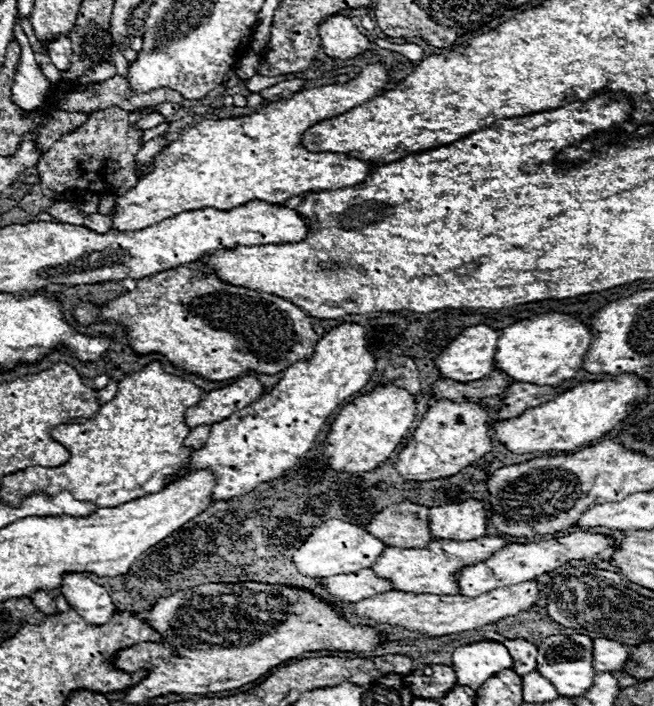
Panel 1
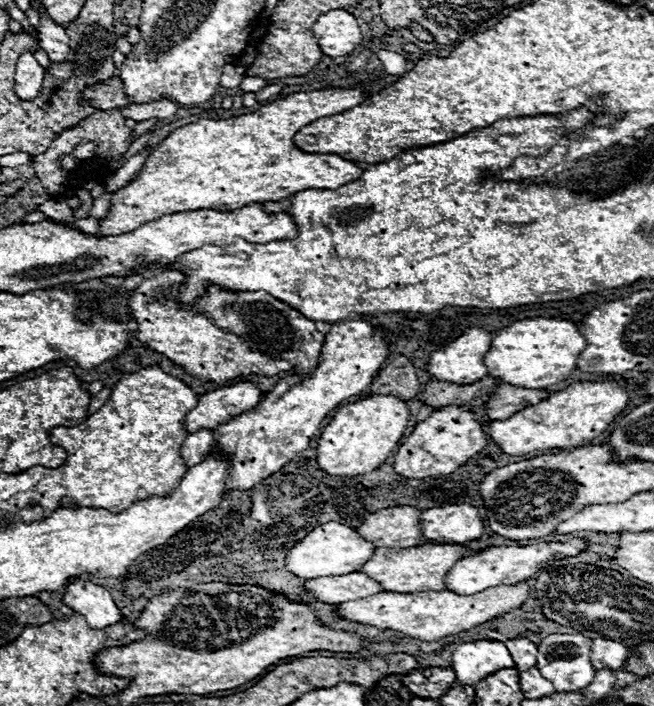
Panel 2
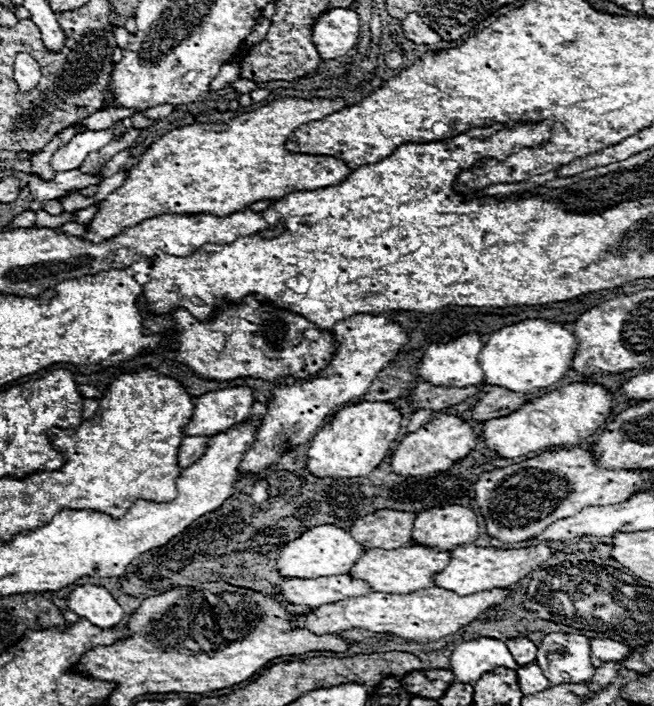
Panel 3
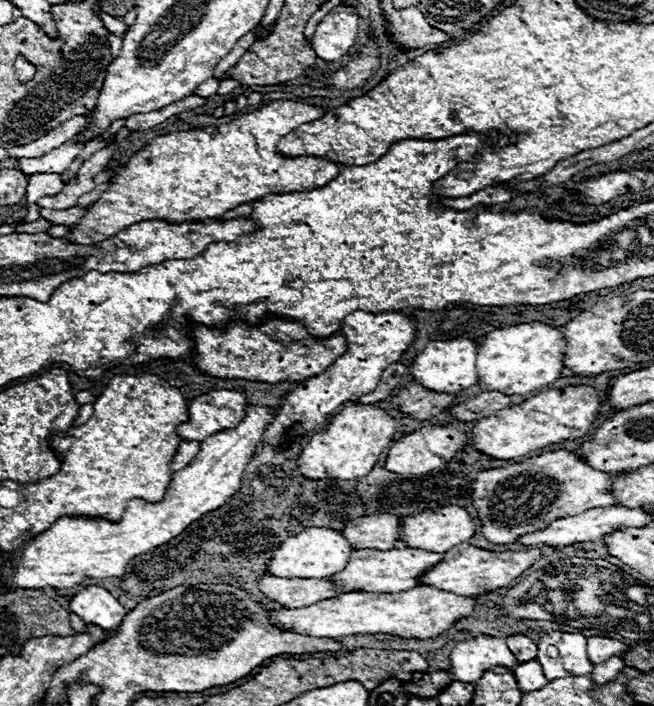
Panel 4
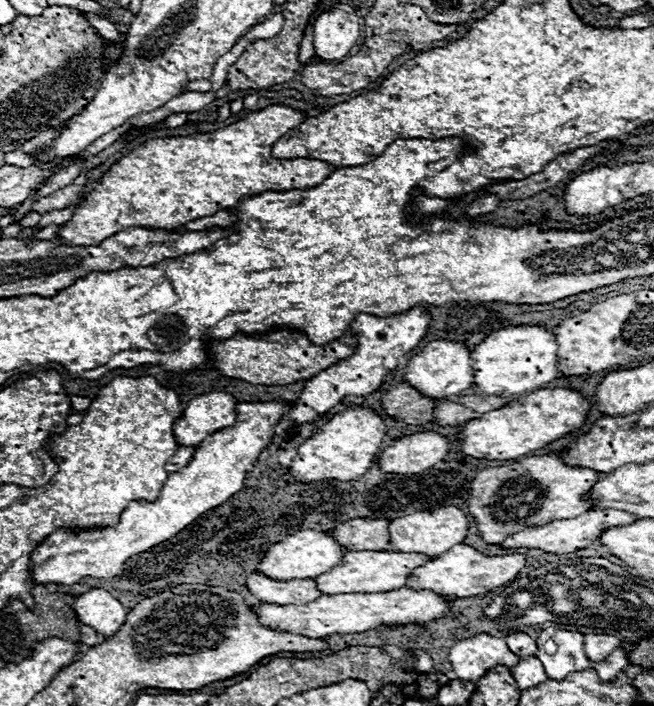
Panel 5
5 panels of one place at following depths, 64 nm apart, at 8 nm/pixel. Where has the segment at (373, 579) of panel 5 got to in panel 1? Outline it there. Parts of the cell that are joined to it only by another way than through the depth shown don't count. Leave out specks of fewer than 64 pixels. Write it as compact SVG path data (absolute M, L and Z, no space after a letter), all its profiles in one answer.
M482 536L468 542L456 540L432 540L424 548L384 548L380 558L370 566L376 576L392 582L394 590L414 592L414 594L460 594L454 582L454 572L468 564L480 562L492 552L504 548L506 542L494 536Z

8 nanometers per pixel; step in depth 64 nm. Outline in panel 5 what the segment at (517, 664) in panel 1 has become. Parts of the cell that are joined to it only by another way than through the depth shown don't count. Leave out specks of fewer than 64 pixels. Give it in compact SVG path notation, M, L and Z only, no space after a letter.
M510 632L506 636L506 644L520 658L524 658L524 656L536 656L536 652L538 652L538 646L536 646L534 638L530 638L524 632Z

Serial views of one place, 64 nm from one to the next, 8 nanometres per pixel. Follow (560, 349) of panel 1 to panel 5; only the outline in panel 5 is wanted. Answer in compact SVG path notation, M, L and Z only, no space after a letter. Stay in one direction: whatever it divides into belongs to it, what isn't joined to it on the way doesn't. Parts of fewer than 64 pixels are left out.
M512 326L496 330L470 350L470 364L474 368L474 394L478 396L524 396L544 388L546 382L558 378L556 370L556 342L554 334L540 326Z

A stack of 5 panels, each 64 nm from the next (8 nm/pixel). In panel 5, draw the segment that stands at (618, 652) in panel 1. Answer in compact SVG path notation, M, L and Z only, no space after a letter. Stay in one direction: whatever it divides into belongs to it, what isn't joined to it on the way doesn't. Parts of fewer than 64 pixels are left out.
M584 634L584 652L592 662L604 660L610 652L620 648L620 640L608 634Z

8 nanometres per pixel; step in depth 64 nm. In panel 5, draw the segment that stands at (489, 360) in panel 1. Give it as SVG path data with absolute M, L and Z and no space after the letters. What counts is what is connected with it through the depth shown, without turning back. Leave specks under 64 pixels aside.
M434 340L420 354L408 360L404 370L404 382L430 398L458 396L462 390L470 388L474 382L474 370L470 366L470 350L460 342Z

